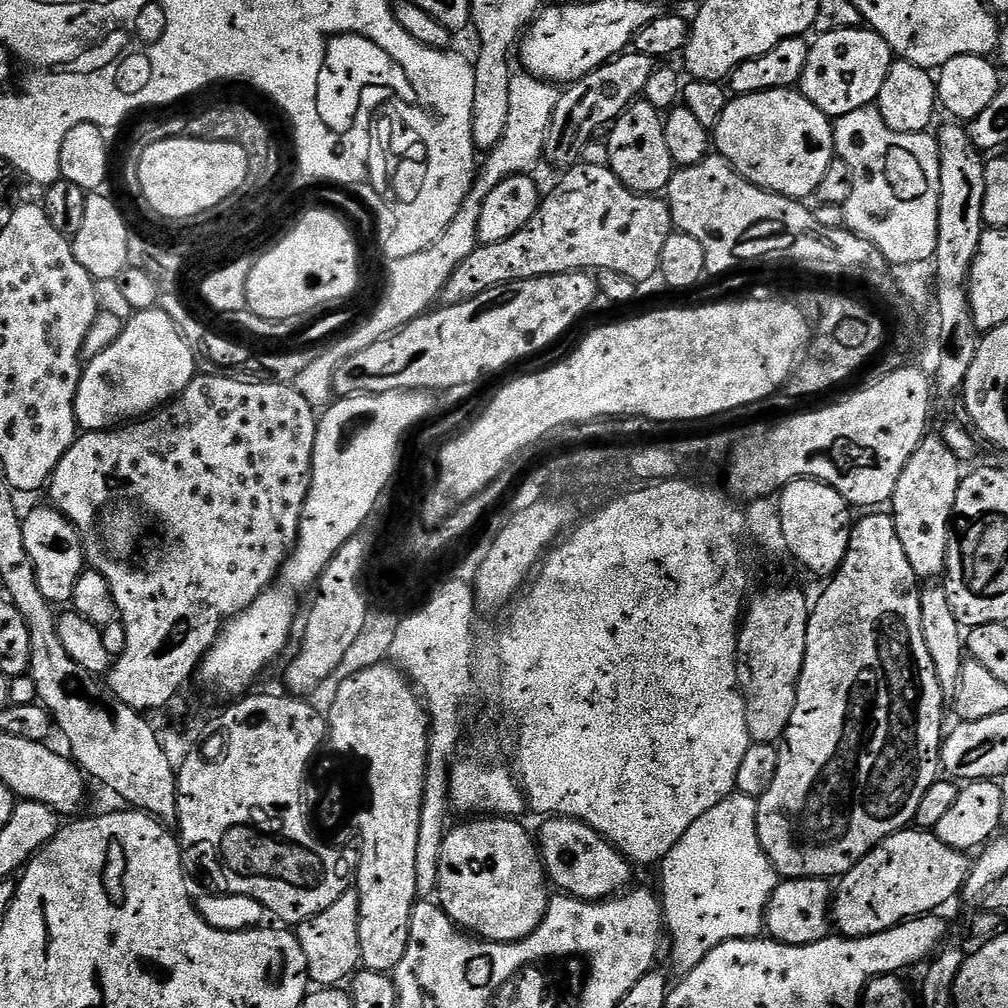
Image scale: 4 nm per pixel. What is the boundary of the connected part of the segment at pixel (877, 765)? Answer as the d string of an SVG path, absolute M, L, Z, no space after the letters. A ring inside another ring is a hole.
M870 512L852 527L851 540L848 543L846 558L837 568L832 580L824 588L824 593L814 600L808 618L806 630L806 658L802 666L802 674L796 691L794 714L790 714L790 726L786 726L784 739L779 745L778 774L774 774L774 782L770 782L770 790L762 794L756 801L756 829L758 842L762 842L762 850L770 858L772 867L781 877L789 880L801 880L807 876L821 878L839 878L860 861L870 850L874 850L886 837L895 832L903 832L916 819L918 802L922 802L922 794L930 790L930 786L941 775L940 750L944 728L944 703L946 697L942 686L938 686L938 674L934 674L934 662L930 662L930 650L926 650L926 638L922 638L922 606L920 594L922 581L914 574L910 561L906 558L906 550L902 550L902 541L898 538L898 530L894 530L891 515L883 512Z

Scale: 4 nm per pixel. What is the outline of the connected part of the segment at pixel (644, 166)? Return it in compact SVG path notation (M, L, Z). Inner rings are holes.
M643 100L636 101L620 115L606 138L608 167L628 189L644 195L657 195L667 189L676 165L667 149L663 117Z

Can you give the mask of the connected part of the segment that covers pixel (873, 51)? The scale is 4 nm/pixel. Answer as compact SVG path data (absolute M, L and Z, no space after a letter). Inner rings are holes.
M867 26L821 32L815 38L817 40L811 41L806 66L802 70L802 78L798 85L800 93L810 102L814 102L814 106L818 106L818 110L822 110L829 118L851 114L853 110L862 110L875 105L882 90L882 82L886 82L886 74L894 63L892 47Z

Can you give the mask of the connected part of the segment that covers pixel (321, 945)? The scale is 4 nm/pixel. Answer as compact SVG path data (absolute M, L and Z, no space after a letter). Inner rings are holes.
M349 890L334 902L334 906L326 906L316 916L311 916L299 925L298 935L302 954L306 954L308 979L316 986L340 986L361 967L360 947L358 946L358 910L360 909L360 893Z

